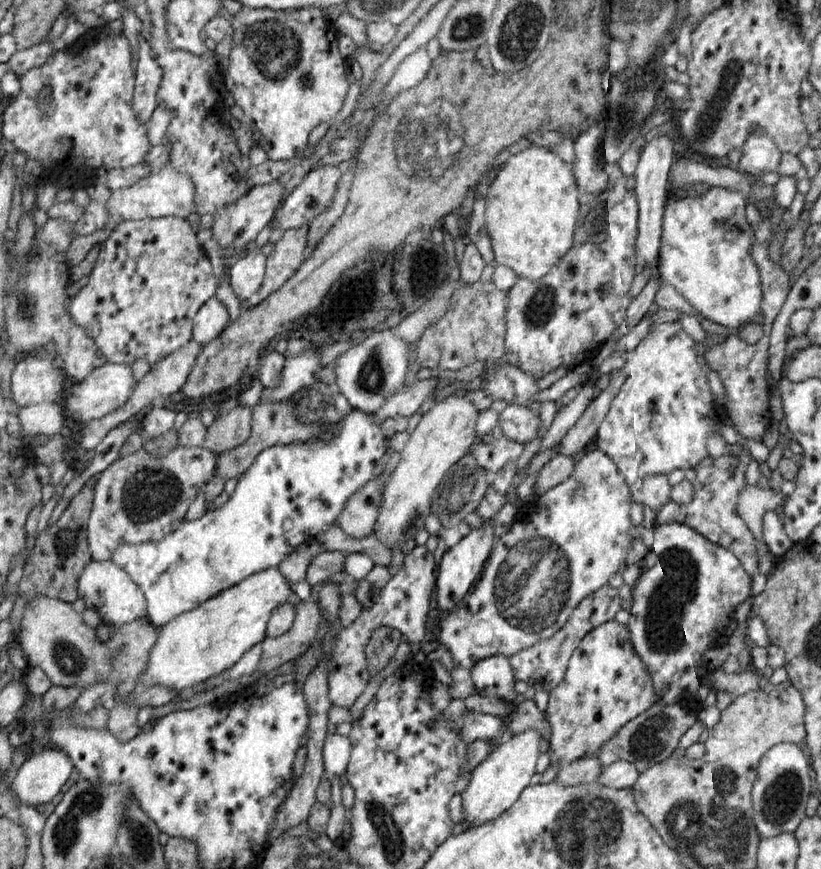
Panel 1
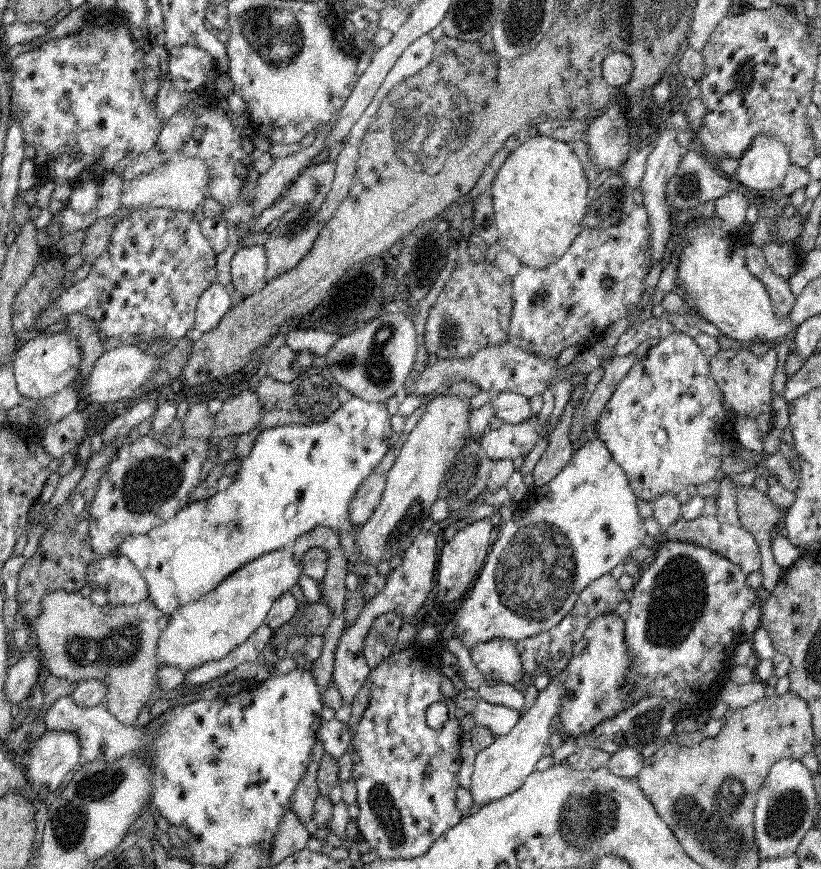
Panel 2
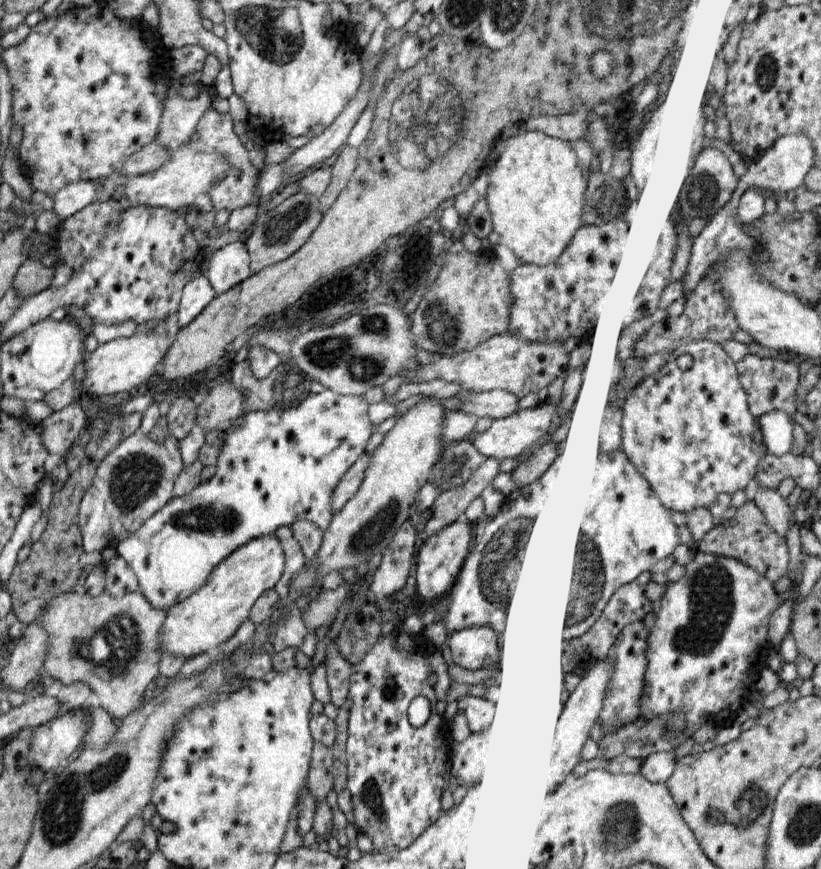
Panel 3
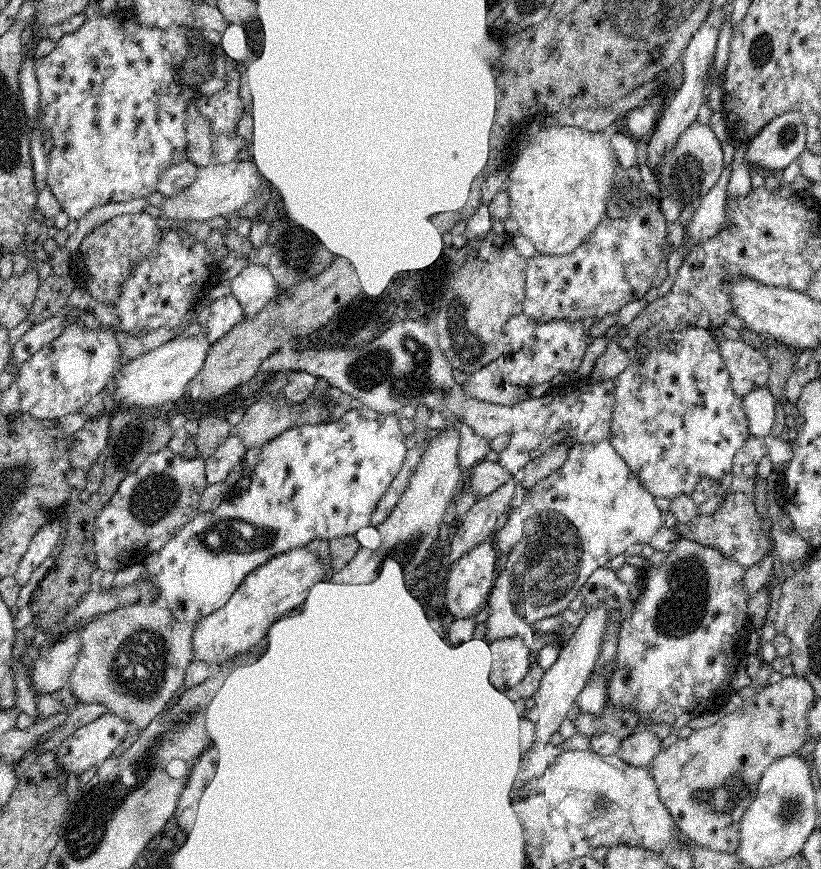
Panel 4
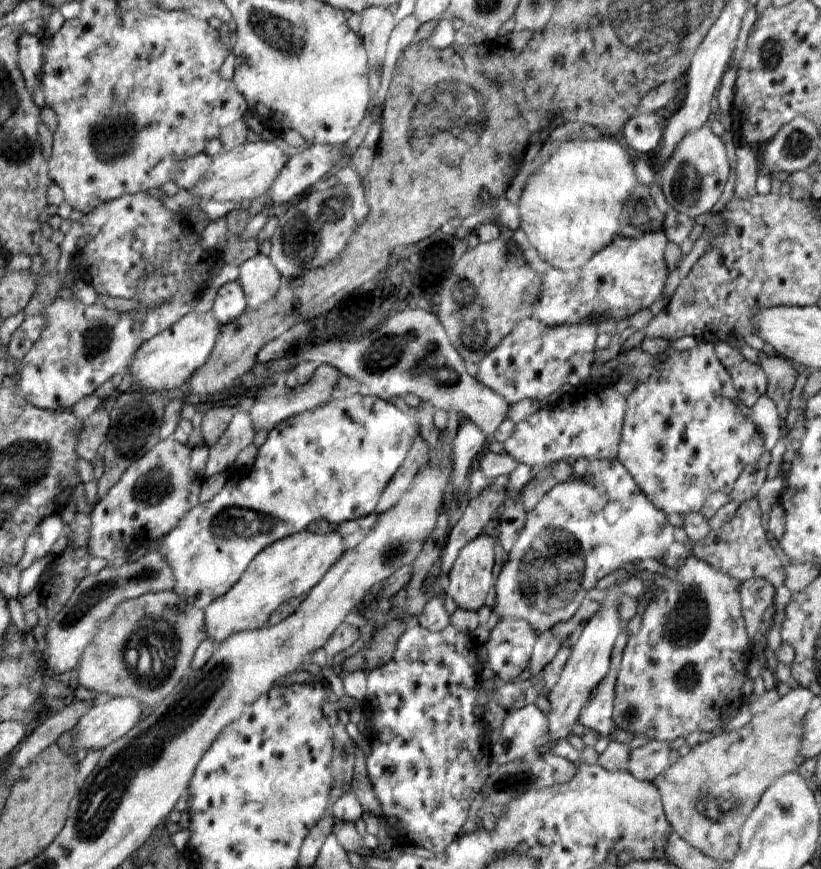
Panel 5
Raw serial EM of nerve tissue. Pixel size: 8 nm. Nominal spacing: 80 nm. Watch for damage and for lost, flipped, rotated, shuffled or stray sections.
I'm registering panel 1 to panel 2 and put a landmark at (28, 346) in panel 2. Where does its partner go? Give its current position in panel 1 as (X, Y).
(30, 358)

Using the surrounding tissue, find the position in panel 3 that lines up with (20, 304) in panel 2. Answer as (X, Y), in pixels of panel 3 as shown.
(3, 300)

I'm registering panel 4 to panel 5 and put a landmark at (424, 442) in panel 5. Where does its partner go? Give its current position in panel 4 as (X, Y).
(426, 454)

